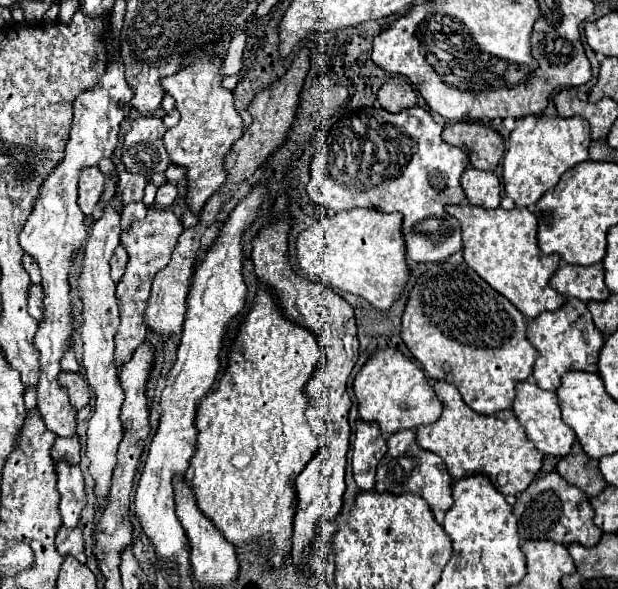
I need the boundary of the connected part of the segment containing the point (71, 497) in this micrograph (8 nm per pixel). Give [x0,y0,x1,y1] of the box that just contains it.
[57,462,87,528]

